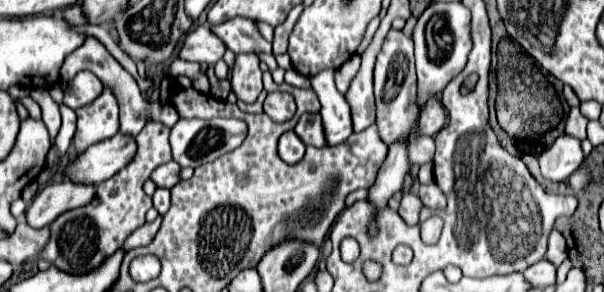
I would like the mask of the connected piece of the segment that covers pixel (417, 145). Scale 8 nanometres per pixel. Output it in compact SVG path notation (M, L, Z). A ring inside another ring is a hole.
M390 30L384 46L376 58L376 68L374 68L374 94L376 94L376 124L380 138L386 144L394 144L397 140L406 138L408 148L412 152L409 157L410 166L422 165L432 162L435 154L435 142L431 136L419 134L418 115L419 109L416 104L417 77L414 58L414 43L410 38L406 38L400 30Z

